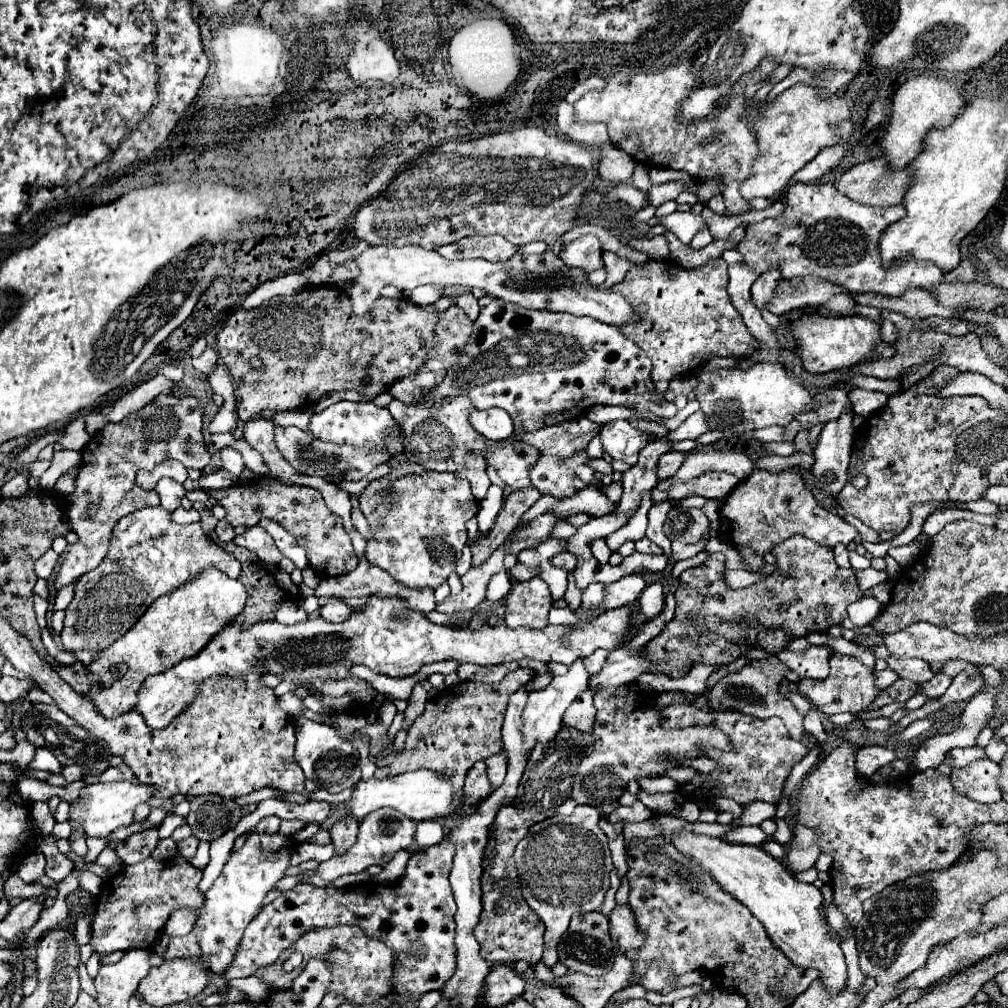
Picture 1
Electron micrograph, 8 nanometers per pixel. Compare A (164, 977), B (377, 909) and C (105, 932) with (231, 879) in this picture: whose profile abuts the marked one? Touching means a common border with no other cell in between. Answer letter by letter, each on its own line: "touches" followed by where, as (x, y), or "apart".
A: touches (205, 962)
B: touches (241, 940)
C: touches (202, 902)

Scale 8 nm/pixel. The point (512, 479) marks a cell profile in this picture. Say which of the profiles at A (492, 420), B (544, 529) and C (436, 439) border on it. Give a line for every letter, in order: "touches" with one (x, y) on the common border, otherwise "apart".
A: touches (497, 440)
B: apart
C: touches (484, 452)

